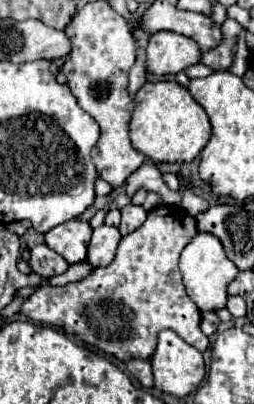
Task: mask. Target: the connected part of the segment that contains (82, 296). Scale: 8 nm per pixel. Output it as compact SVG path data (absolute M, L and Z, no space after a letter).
M159 205L147 213L147 219L139 229L121 237L115 259L109 265L91 269L91 273L85 279L75 283L67 283L61 287L39 285L35 293L23 301L21 315L43 325L61 327L65 333L75 335L83 343L103 353L109 353L123 363L131 359L151 359L157 345L157 335L163 329L173 329L179 337L183 337L183 341L187 341L203 353L209 347L209 337L205 337L199 329L201 311L185 293L179 273L179 255L185 249L185 245L191 243L195 233L195 219L183 207Z

